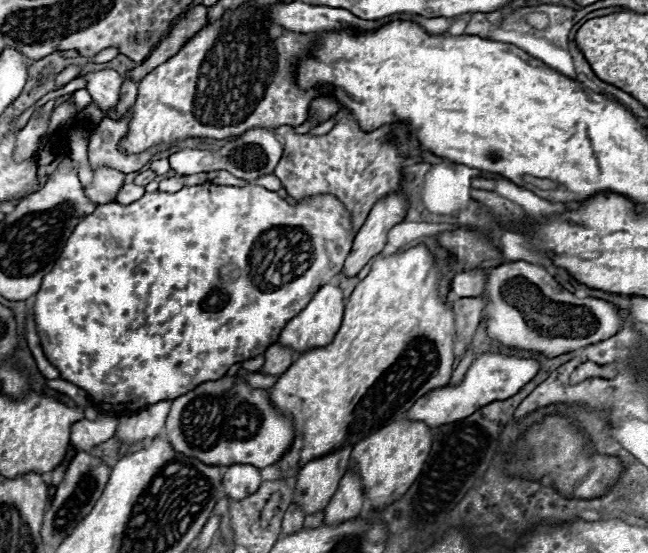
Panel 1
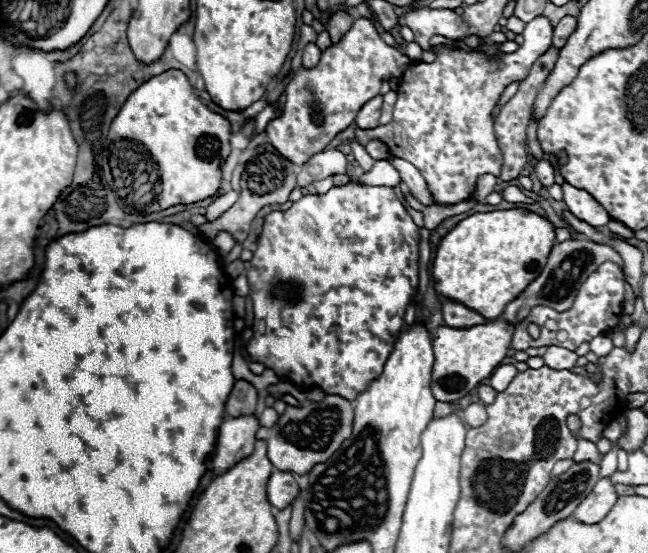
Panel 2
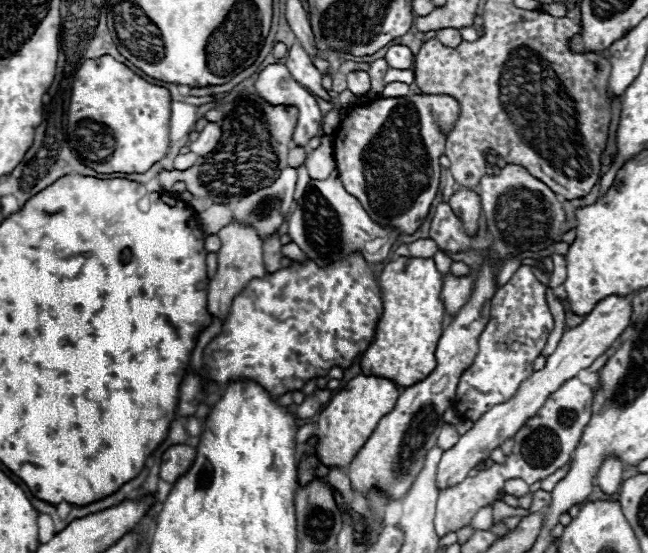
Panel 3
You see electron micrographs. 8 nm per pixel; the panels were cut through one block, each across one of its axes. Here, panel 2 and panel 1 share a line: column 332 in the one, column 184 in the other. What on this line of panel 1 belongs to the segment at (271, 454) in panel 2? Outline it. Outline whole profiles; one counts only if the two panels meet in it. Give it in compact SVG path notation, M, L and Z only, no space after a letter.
M236 374L202 382L198 388L176 398L166 418L166 438L170 438L174 450L220 466L272 466L290 450L294 434L292 416L282 414L272 404L270 392L266 388L252 388Z

